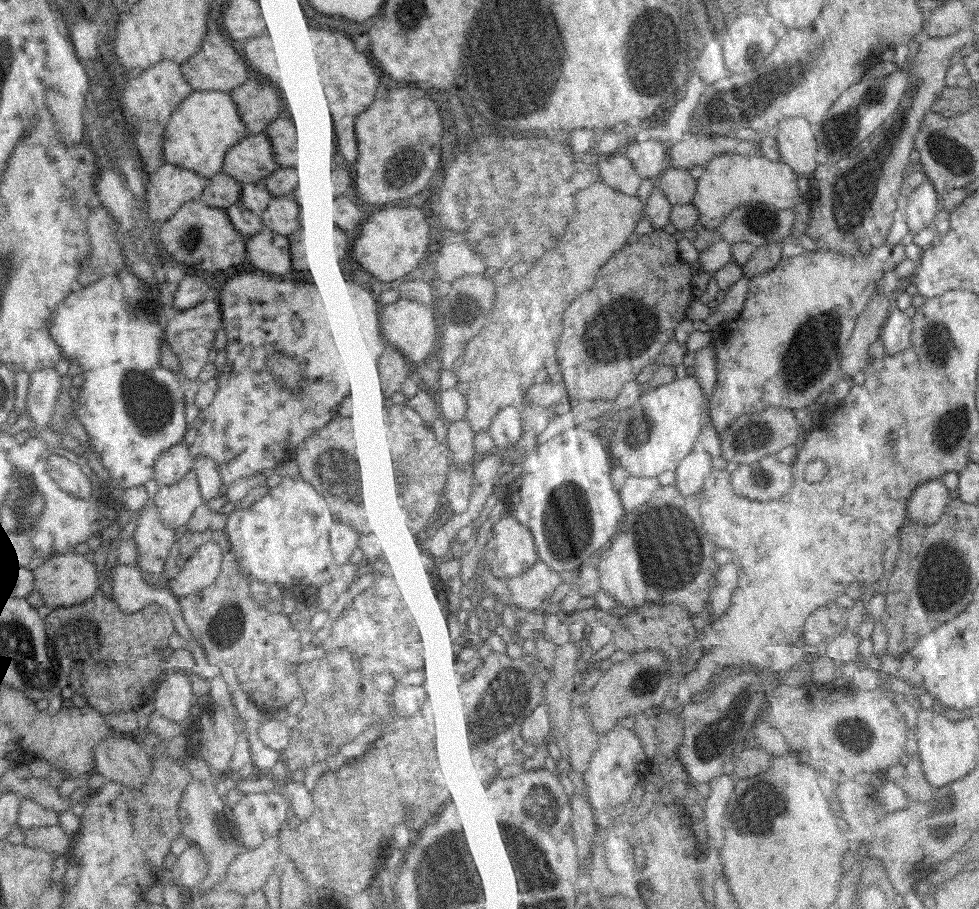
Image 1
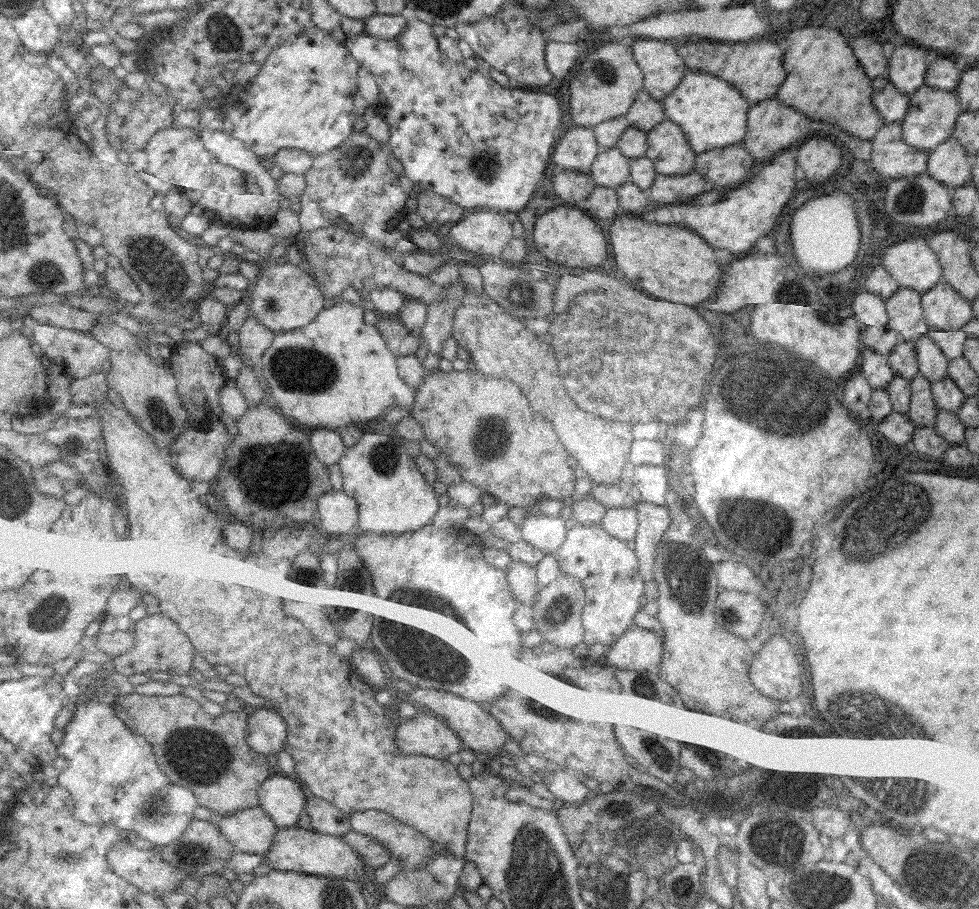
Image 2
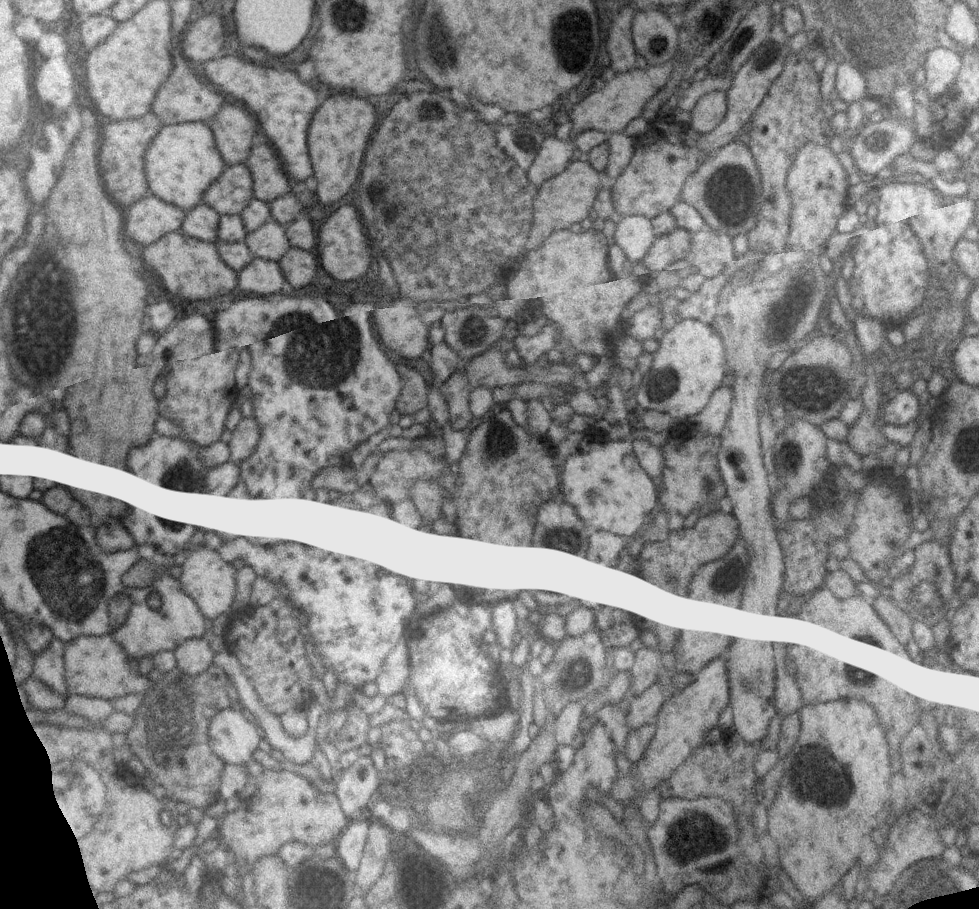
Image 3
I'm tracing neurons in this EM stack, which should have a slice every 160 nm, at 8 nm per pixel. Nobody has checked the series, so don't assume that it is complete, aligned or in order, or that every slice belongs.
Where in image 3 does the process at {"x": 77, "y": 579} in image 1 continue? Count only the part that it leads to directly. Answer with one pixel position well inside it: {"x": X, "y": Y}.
{"x": 100, "y": 664}

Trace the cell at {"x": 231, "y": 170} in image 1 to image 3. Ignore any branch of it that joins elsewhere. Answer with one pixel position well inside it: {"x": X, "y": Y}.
{"x": 230, "y": 192}

